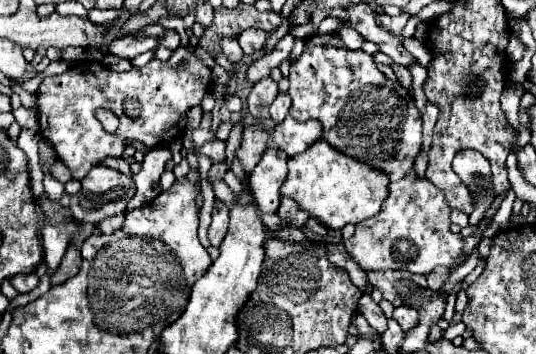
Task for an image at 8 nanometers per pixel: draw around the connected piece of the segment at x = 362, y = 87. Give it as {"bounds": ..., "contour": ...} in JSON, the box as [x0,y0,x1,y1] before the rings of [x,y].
{"bounds":[289,34,421,182],"contour":[[[315,34],[315,36],[309,36],[309,38],[305,40],[305,50],[303,50],[303,54],[291,64],[289,96],[291,96],[291,102],[293,102],[293,104],[291,104],[291,116],[293,116],[293,118],[297,118],[299,122],[305,122],[305,120],[311,120],[311,118],[319,120],[319,122],[323,124],[323,140],[327,140],[333,148],[337,148],[339,152],[343,152],[343,154],[347,154],[347,156],[351,156],[351,158],[357,158],[357,160],[361,160],[361,162],[365,162],[365,164],[373,164],[373,168],[385,170],[385,172],[389,174],[391,182],[395,182],[395,180],[401,180],[401,176],[405,176],[405,172],[409,172],[409,168],[413,168],[415,156],[417,156],[419,150],[421,150],[421,114],[419,114],[419,110],[415,108],[415,102],[413,102],[413,98],[409,96],[409,92],[405,92],[405,88],[401,88],[397,82],[391,82],[391,80],[389,80],[389,86],[385,86],[385,82],[387,82],[387,78],[377,70],[373,56],[369,56],[369,54],[363,52],[363,50],[355,50],[355,52],[349,50],[337,34]]]}

